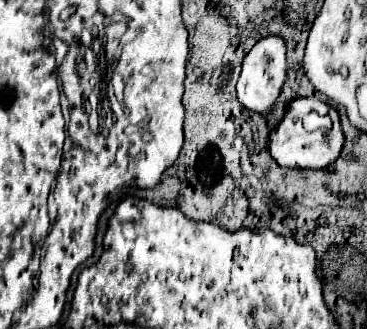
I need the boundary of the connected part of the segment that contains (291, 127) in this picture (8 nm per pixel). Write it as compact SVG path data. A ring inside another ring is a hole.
M293 98L291 102L285 104L285 114L283 114L281 122L269 132L267 146L269 146L269 152L279 166L287 166L287 168L327 168L331 162L335 162L339 158L345 136L343 136L341 126L339 126L337 110L335 108L329 110L331 122L333 122L329 130L319 128L319 130L313 130L313 132L309 132L303 124L303 116L309 114L309 112L323 112L325 114L325 102L315 100L315 98L311 98L311 100Z

